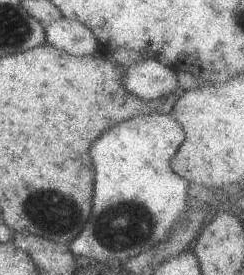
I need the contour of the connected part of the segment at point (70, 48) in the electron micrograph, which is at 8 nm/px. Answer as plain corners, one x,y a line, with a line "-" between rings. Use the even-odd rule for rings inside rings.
62,16
44,28
44,43
70,55
93,55
98,47
96,41
85,26

